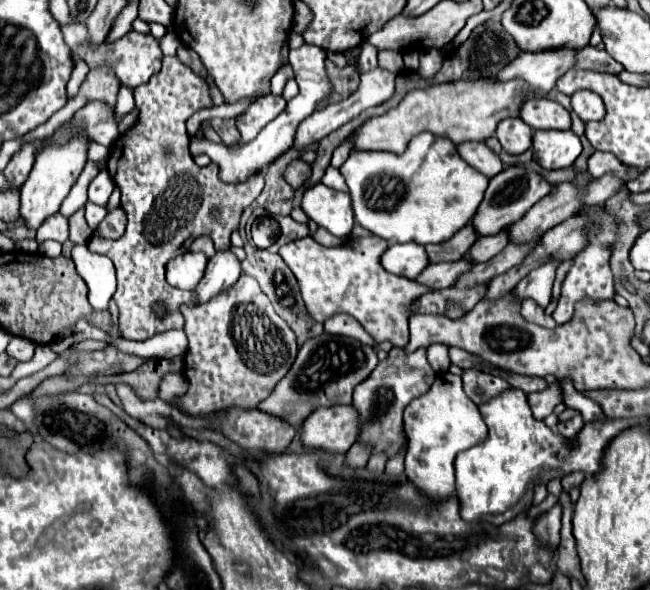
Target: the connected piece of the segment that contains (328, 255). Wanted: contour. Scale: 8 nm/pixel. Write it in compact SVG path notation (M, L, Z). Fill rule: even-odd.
M306 236L282 246L278 254L294 272L300 294L314 320L324 322L336 314L348 314L358 320L376 342L390 340L394 346L404 346L408 344L408 308L412 300L434 292L434 288L386 272L380 264L380 256L386 250L388 242L378 236L348 238L342 246L334 248L326 248Z

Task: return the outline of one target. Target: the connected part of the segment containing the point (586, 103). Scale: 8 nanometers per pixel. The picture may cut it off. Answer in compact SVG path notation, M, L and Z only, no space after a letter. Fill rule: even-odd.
M578 90L572 96L572 110L580 116L582 122L592 122L592 120L602 120L606 116L604 102L598 94L590 90Z

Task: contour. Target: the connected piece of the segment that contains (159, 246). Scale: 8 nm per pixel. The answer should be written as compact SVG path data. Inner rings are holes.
M164 56L160 72L156 76L152 76L148 84L142 84L140 88L136 88L134 98L136 98L136 106L140 112L138 120L130 130L126 130L124 134L120 134L116 138L116 142L110 146L110 154L108 154L110 158L106 162L106 170L120 190L120 206L128 216L128 226L126 226L124 236L114 242L102 240L102 238L90 238L88 250L108 256L116 266L118 288L114 294L114 300L120 308L122 336L128 340L148 340L154 334L160 334L160 332L166 332L172 328L184 328L184 316L180 314L178 306L194 300L192 292L172 288L166 282L166 278L164 278L166 262L178 254L188 252L188 246L192 244L192 240L202 234L212 236L216 248L224 250L224 246L228 246L228 242L230 242L232 230L238 228L244 208L250 206L262 192L264 178L262 178L262 174L256 174L250 180L246 180L244 184L224 184L218 178L216 164L208 164L204 168L196 166L196 162L192 160L192 154L188 150L190 136L186 132L186 120L200 108L210 106L212 100L208 94L208 84L202 78L198 78L188 66L184 66L178 58ZM158 300L166 302L174 310L174 316L156 318L154 314L150 314L150 306Z

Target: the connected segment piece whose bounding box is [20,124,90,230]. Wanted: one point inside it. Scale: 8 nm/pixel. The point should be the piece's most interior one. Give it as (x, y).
(57, 166)

